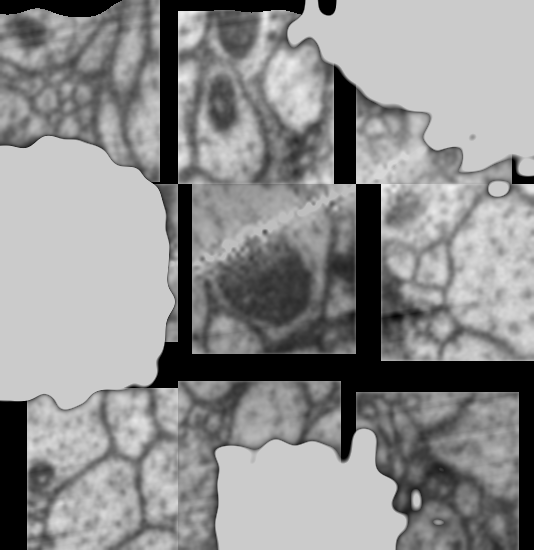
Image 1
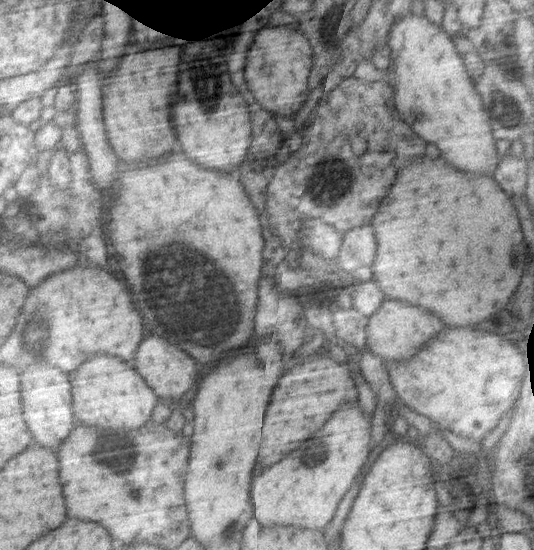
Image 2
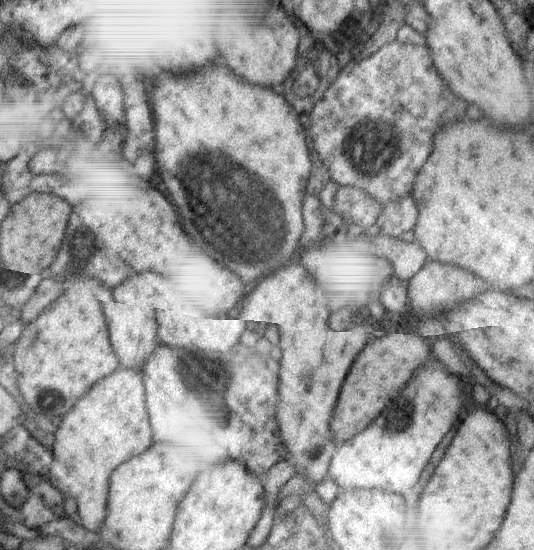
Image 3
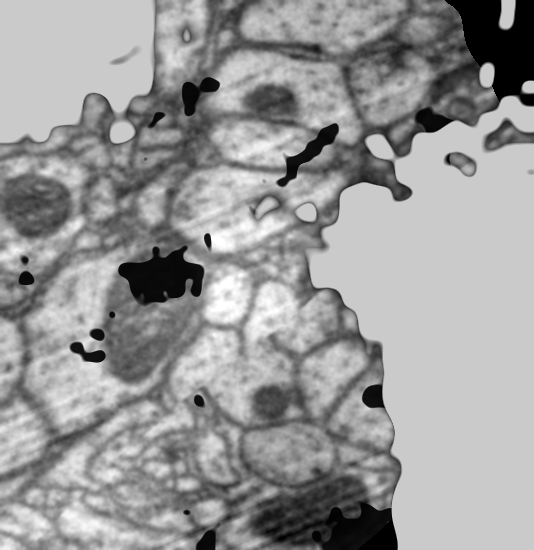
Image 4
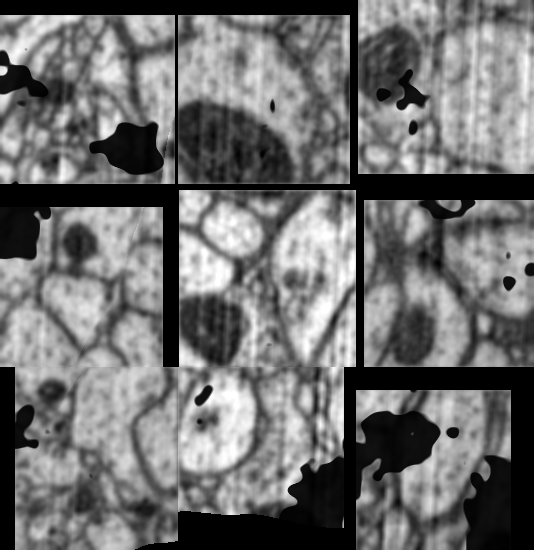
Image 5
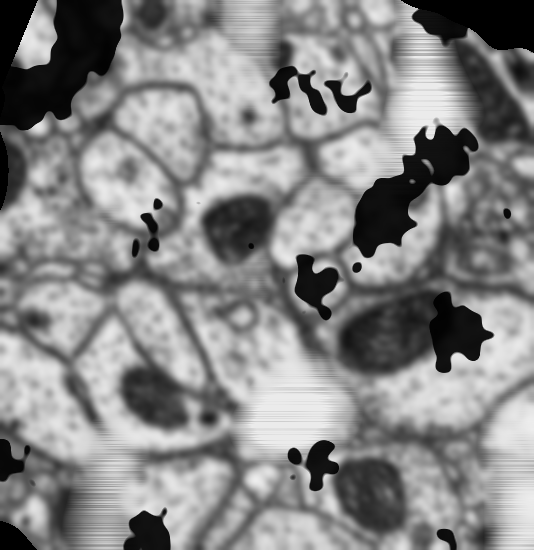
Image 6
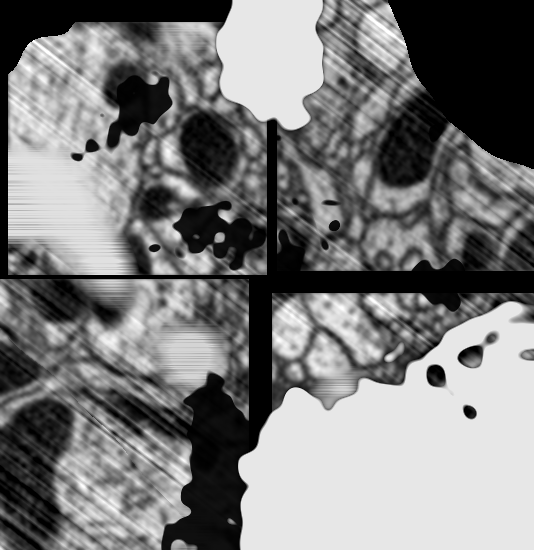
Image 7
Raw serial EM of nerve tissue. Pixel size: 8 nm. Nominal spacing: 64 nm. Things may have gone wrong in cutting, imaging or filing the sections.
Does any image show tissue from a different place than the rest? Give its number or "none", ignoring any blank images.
7

